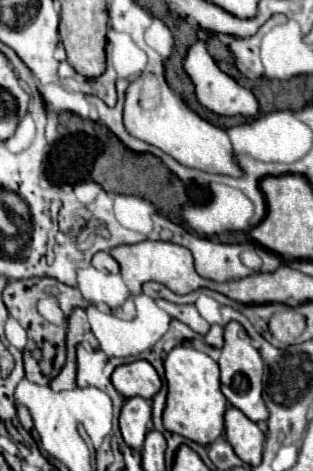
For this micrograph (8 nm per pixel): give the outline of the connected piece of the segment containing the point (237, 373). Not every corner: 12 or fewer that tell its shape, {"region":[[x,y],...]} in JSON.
{"region":[[239,322],[225,326],[221,390],[253,422],[267,420],[263,360]]}

